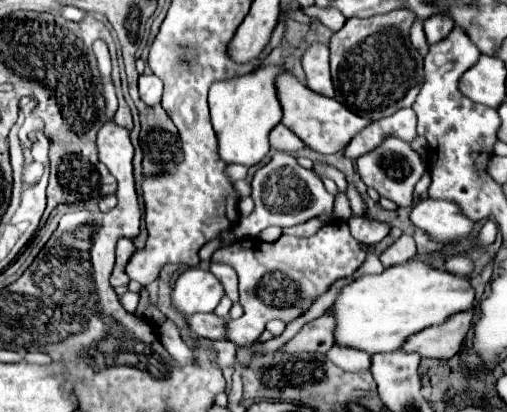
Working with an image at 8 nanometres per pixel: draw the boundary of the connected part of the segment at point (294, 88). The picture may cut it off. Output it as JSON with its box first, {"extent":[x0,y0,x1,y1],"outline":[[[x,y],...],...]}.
{"extent":[277,70,371,155],"outline":[[[288,70],[283,71],[283,75],[277,79],[277,89],[279,89],[281,107],[283,107],[283,121],[281,123],[287,125],[301,141],[305,141],[307,147],[311,147],[313,151],[319,151],[323,155],[331,155],[331,153],[345,149],[349,145],[349,141],[361,129],[371,125],[369,119],[351,113],[335,99],[329,99],[325,95],[311,91],[307,85],[299,83]]]}

